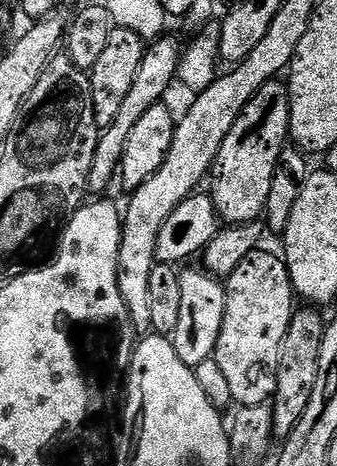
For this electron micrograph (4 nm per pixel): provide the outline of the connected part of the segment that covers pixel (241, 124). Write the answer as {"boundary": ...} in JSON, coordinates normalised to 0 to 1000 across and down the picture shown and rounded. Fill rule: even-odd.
{"boundary":[[[840,172],[780,182],[751,215],[727,223],[715,249],[691,258],[691,275],[680,275],[680,292],[668,292],[620,367],[620,421],[641,459],[671,483],[712,485],[730,476],[766,476],[783,466],[816,363],[843,345],[840,320],[858,313],[861,275],[864,204],[852,200],[852,176]]]}

